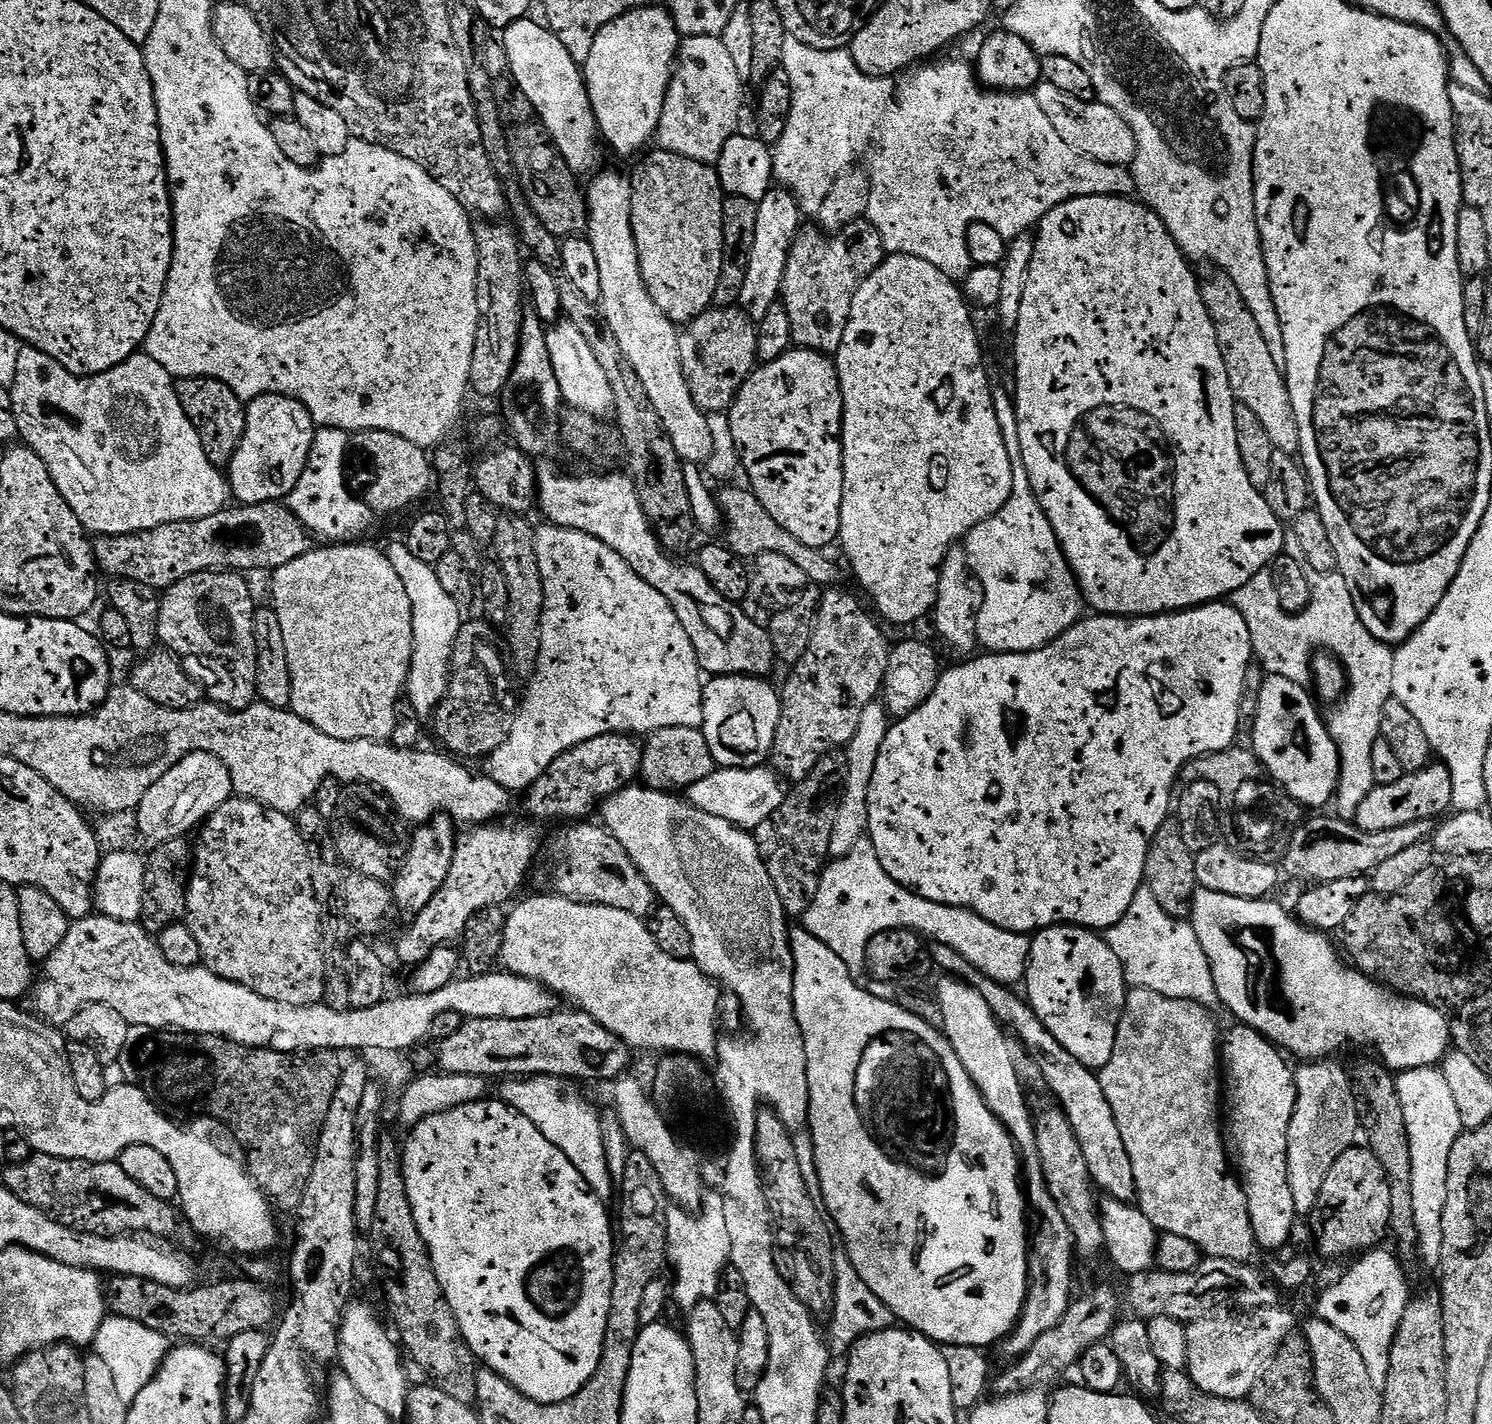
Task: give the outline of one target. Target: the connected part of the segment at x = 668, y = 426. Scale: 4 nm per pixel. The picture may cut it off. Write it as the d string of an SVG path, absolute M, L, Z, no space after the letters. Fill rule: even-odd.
M599 172L586 184L586 238L590 246L594 246L602 282L598 301L600 313L610 330L614 330L614 338L618 338L618 346L622 348L626 362L634 366L634 374L638 374L638 382L642 382L642 390L646 390L646 398L650 400L654 414L658 414L664 433L670 438L681 461L704 466L711 454L707 415L694 402L690 386L682 374L677 325L650 298L642 278L632 229L632 180L620 172Z

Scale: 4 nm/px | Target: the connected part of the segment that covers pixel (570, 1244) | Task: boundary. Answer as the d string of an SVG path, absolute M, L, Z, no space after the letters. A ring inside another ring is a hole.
M499 1098L459 1104L456 1108L419 1120L417 1124L411 1125L409 1132L412 1133L409 1134L404 1148L402 1144L404 1196L408 1200L420 1240L428 1251L428 1261L432 1263L434 1274L442 1286L442 1294L450 1306L452 1317L460 1327L460 1336L467 1342L468 1349L487 1371L496 1372L523 1396L538 1404L557 1404L566 1402L566 1398L574 1398L574 1394L578 1394L578 1390L582 1390L582 1386L590 1382L594 1370L598 1370L606 1318L610 1312L614 1234L613 1231L612 1234L610 1232L608 1212L604 1209L605 1201L588 1187L570 1158L566 1158L555 1148L521 1112L509 1108Z

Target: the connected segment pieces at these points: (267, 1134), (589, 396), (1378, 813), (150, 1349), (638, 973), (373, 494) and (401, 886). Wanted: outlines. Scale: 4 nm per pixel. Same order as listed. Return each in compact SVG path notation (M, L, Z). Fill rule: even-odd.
M196 1036L189 1048L168 1056L156 1068L156 1081L153 1082L151 1091L155 1099L161 1105L173 1104L176 1108L189 1108L192 1112L204 1111L208 1116L214 1116L222 1122L226 1122L237 1142L240 1143L242 1159L248 1169L248 1175L260 1187L260 1193L264 1195L273 1205L280 1208L294 1210L300 1204L300 1195L306 1186L306 1178L310 1178L310 1166L314 1166L314 1152L316 1151L316 1140L320 1136L322 1126L326 1122L326 1114L330 1110L330 1102L334 1102L334 1090L340 1085L340 1069L342 1060L332 1050L321 1050L318 1052L275 1052L272 1048L245 1048L236 1044L233 1040L224 1040L221 1036Z
M566 318L561 319L561 324L556 324L547 329L548 350L550 362L554 368L554 378L558 380L561 401L569 409L585 412L597 418L607 417L614 409L614 393L610 391L610 382L606 382L606 374L602 365L590 354L590 346L586 338Z
M1433 762L1417 772L1404 772L1389 784L1377 783L1362 798L1356 808L1354 823L1367 832L1394 830L1394 826L1410 826L1410 822L1439 821L1452 808L1454 786L1450 786L1450 774L1446 765Z
M109 1315L104 1319L94 1341L95 1355L100 1356L106 1364L114 1390L124 1406L131 1405L132 1400L152 1380L169 1351L169 1337L121 1316Z
M555 894L549 896L532 896L529 900L524 900L517 906L513 912L507 913L504 921L504 941L500 951L500 960L503 967L516 976L521 976L526 980L535 980L537 984L543 984L549 992L557 997L569 1000L573 1009L590 1014L603 1026L610 1034L621 1040L623 1044L628 1045L629 1049L637 1050L641 1048L644 1052L660 1052L659 1054L679 1054L689 1058L701 1058L700 1056L711 1057L716 1051L716 1015L720 1012L720 992L713 981L705 976L691 959L679 960L662 950L658 950L658 942L650 934L647 923L641 917L634 914L626 914L626 910L614 910L610 906L598 906L597 904L579 904L570 902L566 898Z
M370 430L355 433L354 444L372 459L372 468L376 471L376 477L368 488L366 501L377 517L406 511L411 504L418 503L427 494L428 488L430 492L433 487L434 469L429 453L414 446L414 442L406 442L406 438L398 438L398 434Z
M443 814L419 825L412 836L412 845L408 848L404 860L399 865L390 884L392 903L395 911L407 918L414 918L426 908L430 898L438 894L442 882L446 882L446 874L450 872L450 862L454 858L458 828L450 817Z

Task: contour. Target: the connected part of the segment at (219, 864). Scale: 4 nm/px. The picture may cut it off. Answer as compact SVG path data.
M233 798L228 800L222 806L218 806L218 810L214 810L209 814L208 819L204 821L202 827L199 829L198 835L200 837L196 840L196 848L194 844L194 851L190 856L190 865L192 864L192 877L187 877L186 880L186 891L184 893L184 912L186 913L186 923L190 934L194 934L194 938L198 942L198 950L200 951L200 959L202 961L203 967L208 968L212 971L215 976L220 976L223 980L229 980L235 984L241 984L246 986L250 990L254 990L254 994L258 994L262 998L267 1000L273 1000L274 1002L282 1002L286 1006L306 1006L307 1004L318 1004L324 999L324 960L322 956L322 950L319 949L319 938L320 938L320 922L318 914L318 903L315 902L314 889L311 886L311 859L310 854L308 854L308 848L304 845L305 838L302 832L297 828L297 821L293 819L292 816L287 816L282 814L278 810L270 810L266 806L262 806L258 802L253 800L246 800L243 798Z

